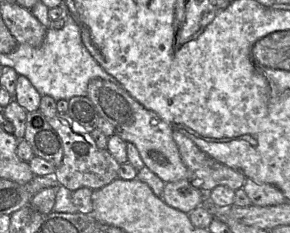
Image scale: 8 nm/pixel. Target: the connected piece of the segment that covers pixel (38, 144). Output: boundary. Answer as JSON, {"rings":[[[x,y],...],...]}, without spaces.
{"rings":[[[41,111],[27,113],[24,140],[31,146],[35,156],[58,168],[63,159],[62,141]]]}

